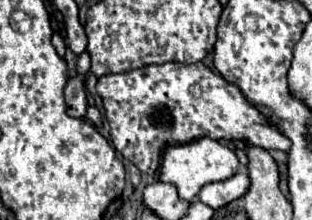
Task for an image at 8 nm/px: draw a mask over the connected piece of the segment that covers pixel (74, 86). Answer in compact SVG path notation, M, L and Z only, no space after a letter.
M86 52L80 54L76 64L76 76L68 78L64 88L64 98L68 106L68 114L72 118L84 118L88 110L88 98L86 98L86 74L90 70L90 56Z

